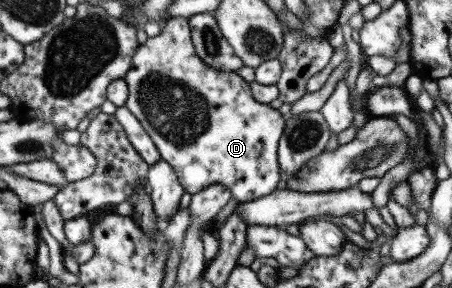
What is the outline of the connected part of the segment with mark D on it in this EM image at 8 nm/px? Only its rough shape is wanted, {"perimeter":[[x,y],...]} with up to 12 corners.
{"perimeter":[[168,17],[122,79],[187,194],[283,185],[284,117]]}

